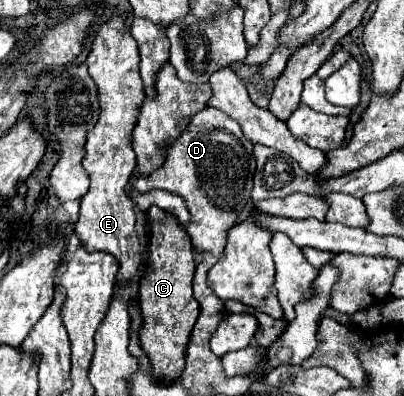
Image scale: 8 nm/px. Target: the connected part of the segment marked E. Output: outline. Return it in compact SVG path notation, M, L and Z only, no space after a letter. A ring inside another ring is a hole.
M112 17L98 27L86 65L98 87L102 111L96 125L88 133L84 169L90 175L90 189L82 197L80 217L74 225L74 231L88 251L106 251L120 261L118 279L134 277L144 253L142 239L136 233L138 213L134 203L126 197L126 183L136 167L136 153L132 145L134 111L138 111L138 103L142 103L144 95L138 63L138 45L120 17Z

